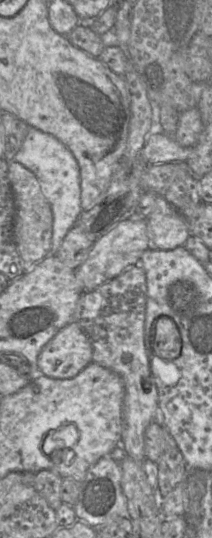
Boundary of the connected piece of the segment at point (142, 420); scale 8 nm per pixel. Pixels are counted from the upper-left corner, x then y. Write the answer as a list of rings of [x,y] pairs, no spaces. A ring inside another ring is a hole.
[[[135,265],[94,291],[80,297],[71,322],[76,322],[89,337],[93,347],[93,362],[119,375],[125,388],[123,402],[122,441],[127,456],[143,463],[145,455],[145,430],[157,419],[159,412],[158,391],[151,372],[150,360],[144,345],[144,326],[147,302],[147,282],[144,269]]]

